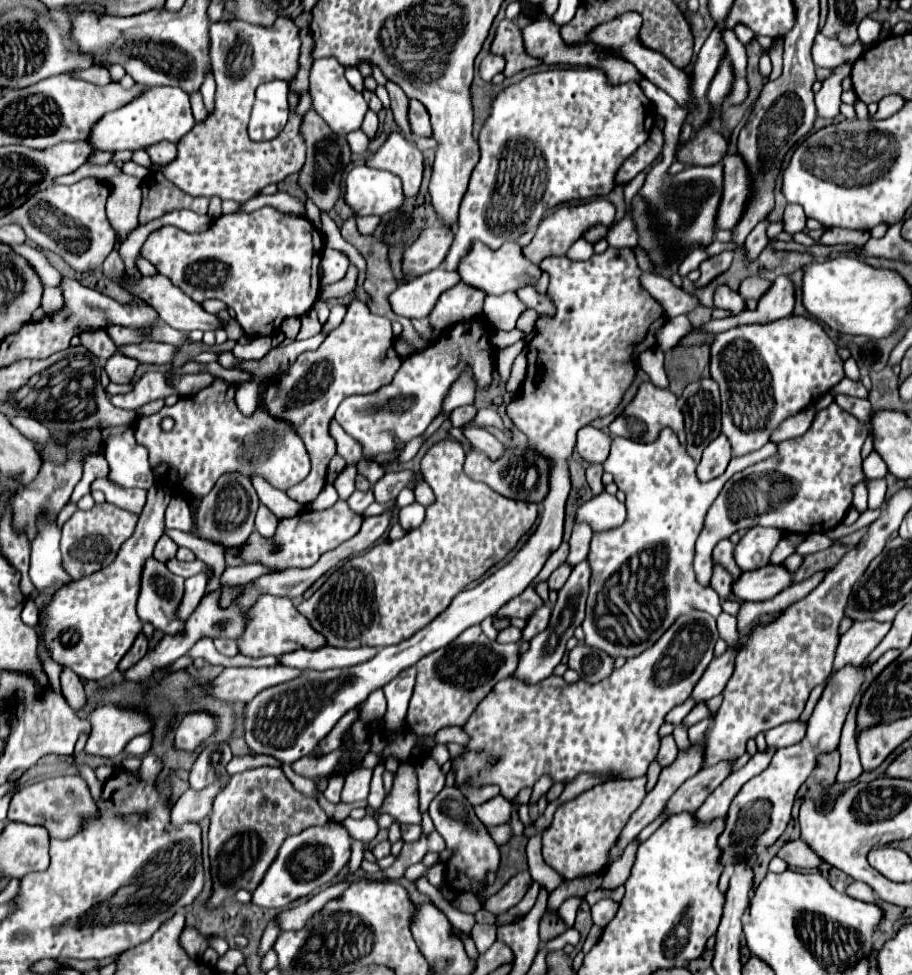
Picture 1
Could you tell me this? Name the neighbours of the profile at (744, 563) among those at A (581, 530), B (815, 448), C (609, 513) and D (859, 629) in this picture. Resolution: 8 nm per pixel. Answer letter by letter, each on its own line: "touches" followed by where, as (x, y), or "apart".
A: apart
B: touches (767, 526)
C: apart
D: apart

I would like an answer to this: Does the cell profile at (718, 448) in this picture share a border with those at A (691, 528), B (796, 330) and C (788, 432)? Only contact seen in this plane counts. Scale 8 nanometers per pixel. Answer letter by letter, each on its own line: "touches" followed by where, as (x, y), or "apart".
A: touches (715, 477)
B: touches (729, 442)
C: apart

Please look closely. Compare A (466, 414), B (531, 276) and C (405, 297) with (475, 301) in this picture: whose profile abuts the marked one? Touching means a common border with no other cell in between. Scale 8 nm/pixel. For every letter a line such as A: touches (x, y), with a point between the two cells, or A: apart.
A: apart
B: touches (475, 287)
C: touches (440, 296)

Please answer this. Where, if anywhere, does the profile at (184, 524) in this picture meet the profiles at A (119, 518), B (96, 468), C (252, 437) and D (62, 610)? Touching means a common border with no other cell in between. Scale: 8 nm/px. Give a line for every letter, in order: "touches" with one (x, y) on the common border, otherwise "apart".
A: apart
B: apart
C: touches (181, 495)
D: touches (165, 510)

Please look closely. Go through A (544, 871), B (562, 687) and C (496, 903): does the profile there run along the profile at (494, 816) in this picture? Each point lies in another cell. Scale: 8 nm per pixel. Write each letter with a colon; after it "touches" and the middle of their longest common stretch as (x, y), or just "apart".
A: apart
B: touches (505, 797)
C: apart

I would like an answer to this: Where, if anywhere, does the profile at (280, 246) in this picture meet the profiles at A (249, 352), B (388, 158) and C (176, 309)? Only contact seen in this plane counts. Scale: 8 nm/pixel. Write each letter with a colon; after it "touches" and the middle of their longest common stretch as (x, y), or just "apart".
A: touches (262, 335)
B: apart
C: touches (180, 288)

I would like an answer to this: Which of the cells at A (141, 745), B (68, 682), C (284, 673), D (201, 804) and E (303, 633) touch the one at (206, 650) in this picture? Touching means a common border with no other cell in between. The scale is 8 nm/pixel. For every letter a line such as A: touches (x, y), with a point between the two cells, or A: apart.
A: apart
B: apart
C: touches (252, 666)
D: apart
E: touches (258, 657)

